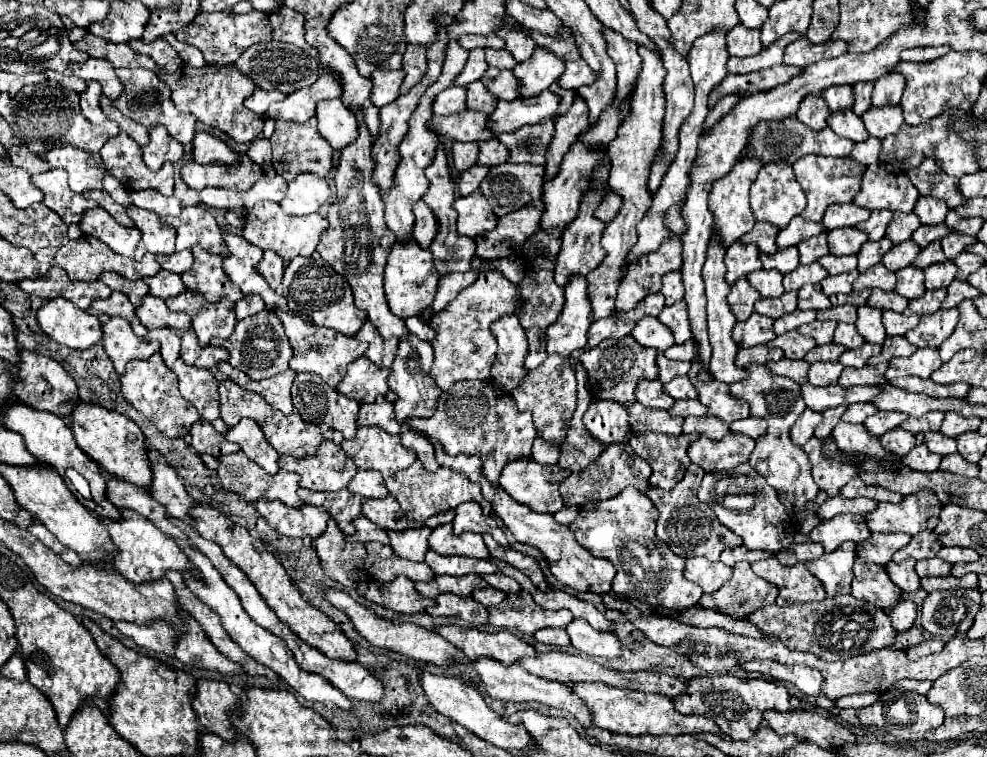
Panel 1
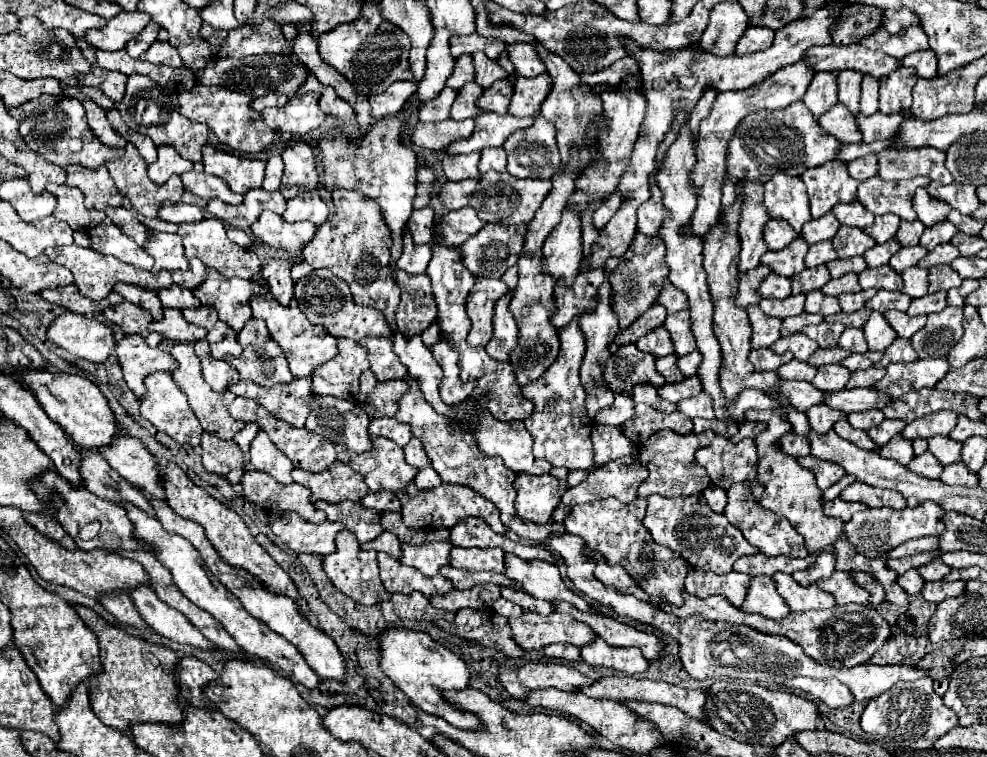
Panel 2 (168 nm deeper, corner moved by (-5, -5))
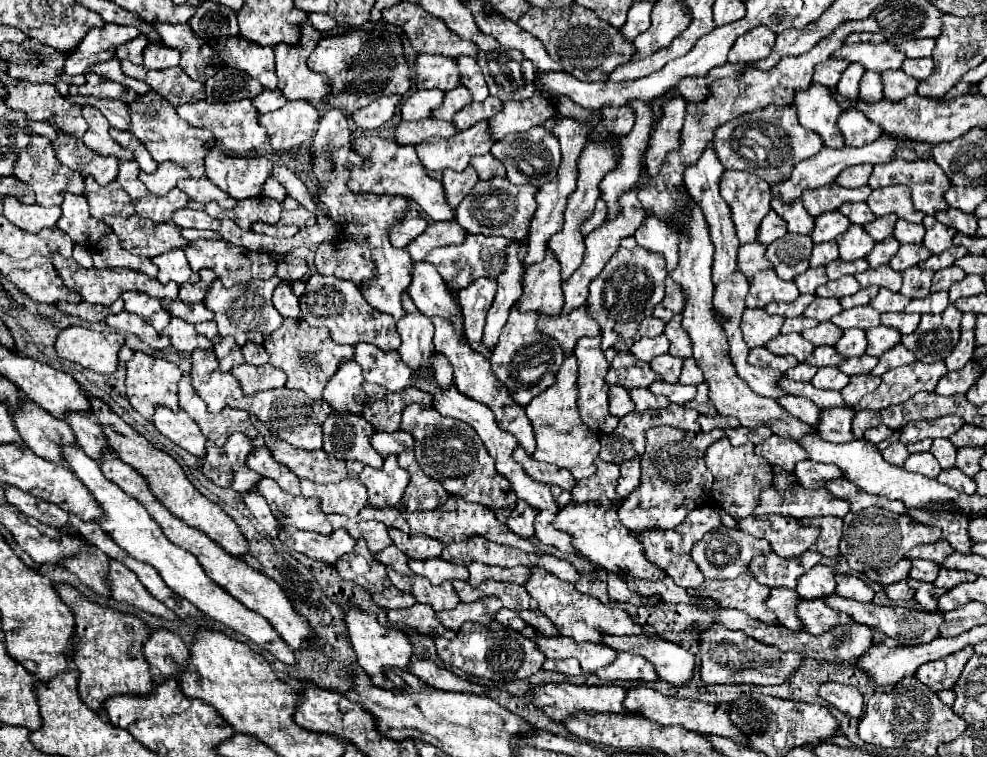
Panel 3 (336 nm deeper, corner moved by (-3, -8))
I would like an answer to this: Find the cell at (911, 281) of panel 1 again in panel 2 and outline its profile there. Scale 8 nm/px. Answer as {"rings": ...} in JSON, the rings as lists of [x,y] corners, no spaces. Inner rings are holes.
{"rings":[[[912,267],[902,273],[904,287],[902,293],[914,297],[924,297],[928,293],[928,271],[922,267]]]}

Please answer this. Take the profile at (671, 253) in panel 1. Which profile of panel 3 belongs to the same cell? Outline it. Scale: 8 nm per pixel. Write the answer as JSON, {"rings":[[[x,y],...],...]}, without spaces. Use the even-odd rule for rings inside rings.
{"rings":[[[628,236],[620,242],[616,254],[608,260],[604,270],[592,280],[590,294],[586,300],[586,310],[592,320],[598,322],[602,330],[602,350],[612,348],[618,340],[634,338],[638,326],[644,318],[652,316],[656,304],[664,298],[664,278],[666,278],[666,262],[662,256],[654,256],[654,252],[646,252],[636,244],[634,236]]]}

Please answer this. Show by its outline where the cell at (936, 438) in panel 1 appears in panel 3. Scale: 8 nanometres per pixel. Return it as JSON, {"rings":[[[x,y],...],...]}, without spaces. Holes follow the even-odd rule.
{"rings":[[[936,438],[932,442],[930,448],[932,456],[940,462],[942,468],[954,468],[954,460],[956,460],[956,448],[948,438]]]}

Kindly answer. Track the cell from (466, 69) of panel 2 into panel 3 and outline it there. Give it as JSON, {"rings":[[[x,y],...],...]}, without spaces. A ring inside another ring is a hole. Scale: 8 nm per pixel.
{"rings":[[[418,54],[416,56],[416,86],[422,88],[438,88],[442,92],[454,90],[460,86],[456,60],[438,54]]]}

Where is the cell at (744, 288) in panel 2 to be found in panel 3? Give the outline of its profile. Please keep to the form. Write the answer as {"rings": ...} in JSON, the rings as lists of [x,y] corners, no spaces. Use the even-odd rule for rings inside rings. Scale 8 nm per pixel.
{"rings":[[[760,242],[742,244],[738,250],[738,268],[742,268],[748,280],[750,276],[754,276],[754,272],[762,268],[770,268],[770,260],[766,260],[766,246]]]}

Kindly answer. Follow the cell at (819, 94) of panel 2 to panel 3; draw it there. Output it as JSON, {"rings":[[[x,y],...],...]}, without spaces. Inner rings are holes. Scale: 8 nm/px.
{"rings":[[[828,58],[826,62],[816,66],[814,72],[814,82],[826,86],[826,88],[834,88],[842,76],[842,72],[848,68],[848,60],[844,58]]]}

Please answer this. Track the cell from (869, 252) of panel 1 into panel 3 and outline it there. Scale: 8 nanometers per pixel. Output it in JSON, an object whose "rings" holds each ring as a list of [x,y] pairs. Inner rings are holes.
{"rings":[[[888,236],[886,240],[878,242],[872,248],[872,252],[868,254],[868,258],[866,258],[870,268],[878,268],[882,264],[888,264],[892,260],[892,256],[898,252],[898,248],[900,248],[900,244],[898,244],[898,240],[894,236]]]}

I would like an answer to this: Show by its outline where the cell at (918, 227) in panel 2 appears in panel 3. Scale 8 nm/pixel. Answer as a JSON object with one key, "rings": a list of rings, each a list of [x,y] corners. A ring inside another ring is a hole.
{"rings":[[[898,220],[894,236],[900,244],[922,244],[924,228],[922,228],[922,224],[912,224],[912,222],[906,222],[906,220]]]}

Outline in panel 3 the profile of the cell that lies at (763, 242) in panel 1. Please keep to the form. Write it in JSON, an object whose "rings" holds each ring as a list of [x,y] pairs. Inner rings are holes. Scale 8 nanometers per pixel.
{"rings":[[[772,210],[772,212],[768,212],[766,218],[760,222],[760,226],[758,226],[758,238],[756,238],[756,240],[768,246],[768,244],[772,244],[774,240],[782,238],[786,232],[788,232],[788,230],[786,230],[786,222]]]}

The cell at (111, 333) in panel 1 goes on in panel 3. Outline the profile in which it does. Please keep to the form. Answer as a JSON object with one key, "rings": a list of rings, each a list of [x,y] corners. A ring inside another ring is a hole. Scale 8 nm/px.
{"rings":[[[136,352],[132,356],[130,362],[126,362],[126,388],[128,388],[128,400],[132,404],[132,408],[142,414],[146,420],[152,422],[152,416],[156,412],[156,408],[166,406],[170,410],[180,410],[178,406],[178,382],[182,380],[182,370],[180,366],[168,362],[168,360],[160,360],[160,358],[152,358],[144,352]]]}

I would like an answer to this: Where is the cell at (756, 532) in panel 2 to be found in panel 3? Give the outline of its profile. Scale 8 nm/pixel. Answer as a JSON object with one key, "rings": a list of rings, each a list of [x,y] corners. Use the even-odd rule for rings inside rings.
{"rings":[[[766,514],[766,516],[748,516],[746,520],[738,520],[738,528],[746,534],[752,534],[756,538],[764,538],[772,544],[772,550],[782,558],[794,558],[806,552],[818,538],[820,528],[818,526],[802,526],[798,518],[792,516],[780,516],[780,514]]]}

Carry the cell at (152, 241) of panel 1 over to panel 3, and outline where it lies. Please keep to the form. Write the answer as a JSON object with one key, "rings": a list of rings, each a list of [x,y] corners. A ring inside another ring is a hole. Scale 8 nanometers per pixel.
{"rings":[[[178,250],[166,252],[162,256],[156,256],[152,262],[160,268],[158,280],[162,284],[176,282],[178,286],[182,286],[182,284],[196,284],[198,282],[198,274],[190,270],[184,252],[178,252]]]}

